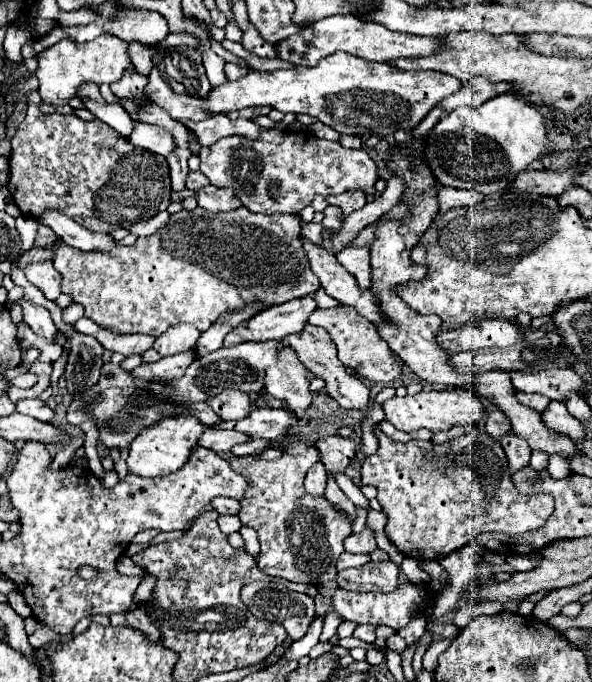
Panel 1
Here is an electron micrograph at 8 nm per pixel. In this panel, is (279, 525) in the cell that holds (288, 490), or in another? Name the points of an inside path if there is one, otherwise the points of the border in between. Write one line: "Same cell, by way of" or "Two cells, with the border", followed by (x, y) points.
Same cell, by way of (287, 508)

